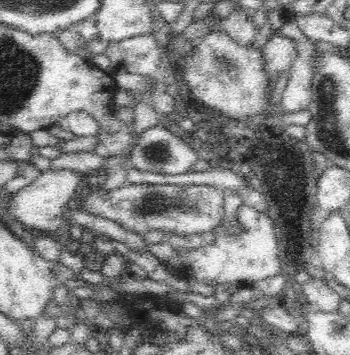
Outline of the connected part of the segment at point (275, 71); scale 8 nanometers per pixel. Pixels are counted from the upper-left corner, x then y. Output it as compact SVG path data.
M274 33L262 47L263 65L271 83L289 70L297 56L295 41L281 33Z

